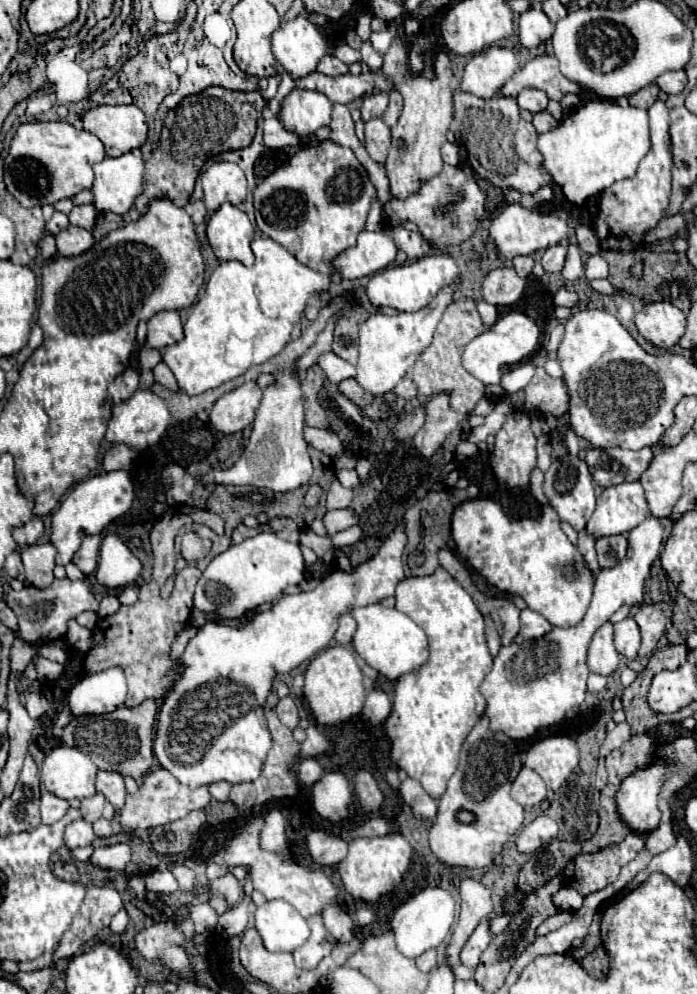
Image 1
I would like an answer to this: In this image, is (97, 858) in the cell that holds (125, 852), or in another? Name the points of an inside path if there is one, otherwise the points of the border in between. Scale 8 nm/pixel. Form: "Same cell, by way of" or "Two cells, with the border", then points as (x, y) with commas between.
Same cell, by way of (111, 855)

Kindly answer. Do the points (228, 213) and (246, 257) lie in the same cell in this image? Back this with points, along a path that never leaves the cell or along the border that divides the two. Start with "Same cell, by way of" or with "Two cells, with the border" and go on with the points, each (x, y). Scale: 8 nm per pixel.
Same cell, by way of (240, 250)

